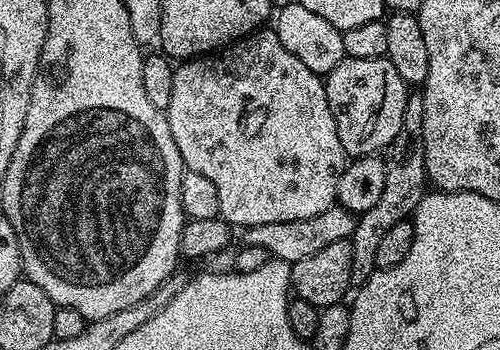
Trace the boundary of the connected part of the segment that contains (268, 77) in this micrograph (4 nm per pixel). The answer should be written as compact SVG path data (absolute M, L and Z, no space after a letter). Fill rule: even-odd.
M263 27L249 33L214 54L184 60L175 65L173 75L173 96L169 107L165 110L169 131L173 135L173 143L177 143L177 151L181 151L184 166L197 175L205 175L205 179L217 187L217 203L219 216L232 227L250 227L265 223L289 223L293 219L313 219L313 215L321 215L329 206L336 204L337 179L341 179L343 168L348 163L347 152L341 147L341 139L337 139L337 123L333 119L333 111L329 111L329 99L324 78L320 74L309 71L297 55L285 51L281 47L281 39L277 39L274 28Z

